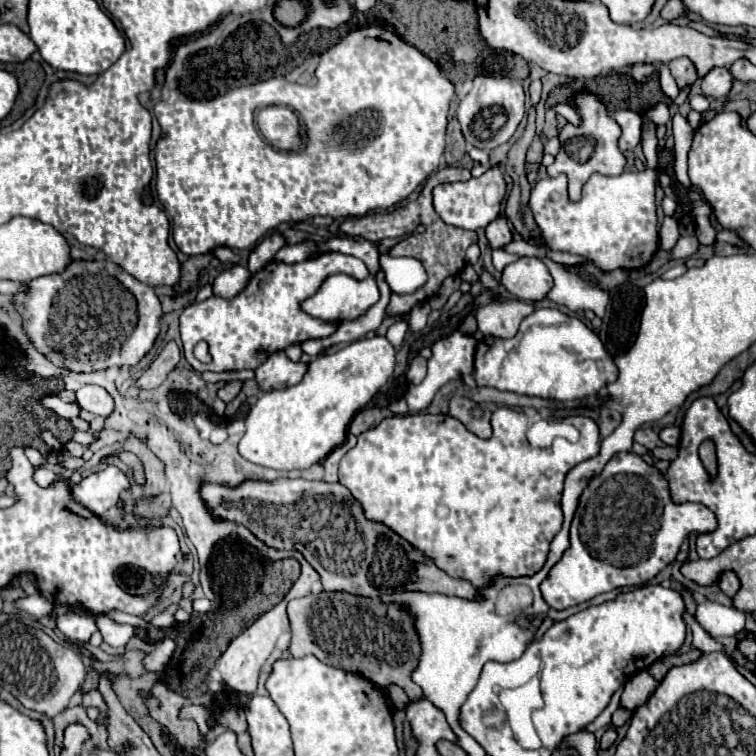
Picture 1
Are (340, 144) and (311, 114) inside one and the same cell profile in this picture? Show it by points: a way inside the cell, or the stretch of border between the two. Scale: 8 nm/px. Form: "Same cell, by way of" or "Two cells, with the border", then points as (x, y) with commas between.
Same cell, by way of (320, 135)

